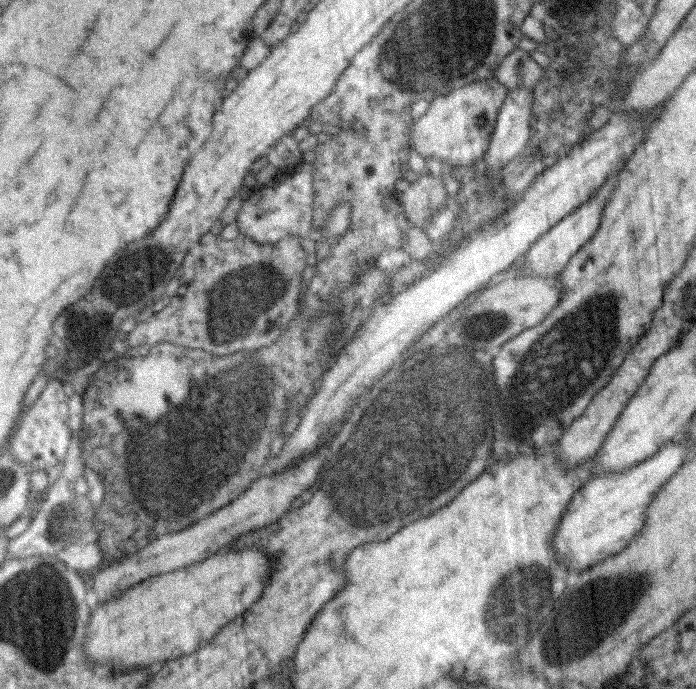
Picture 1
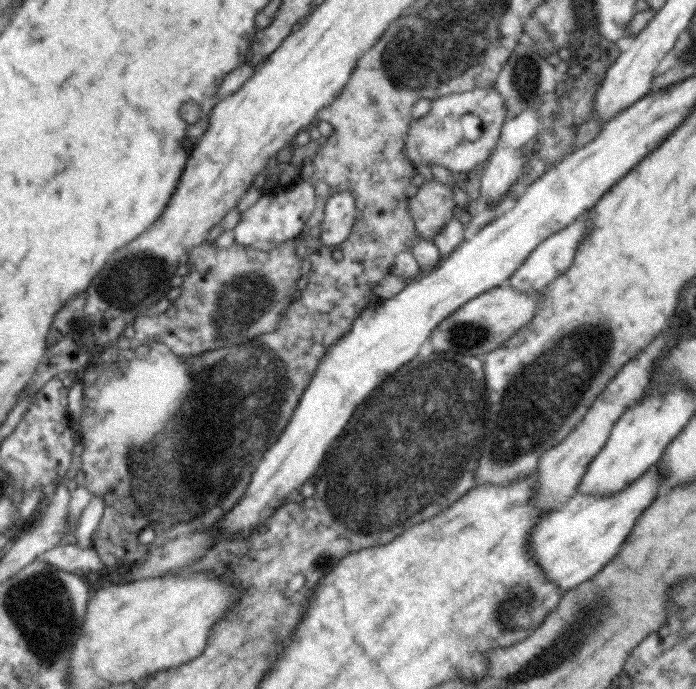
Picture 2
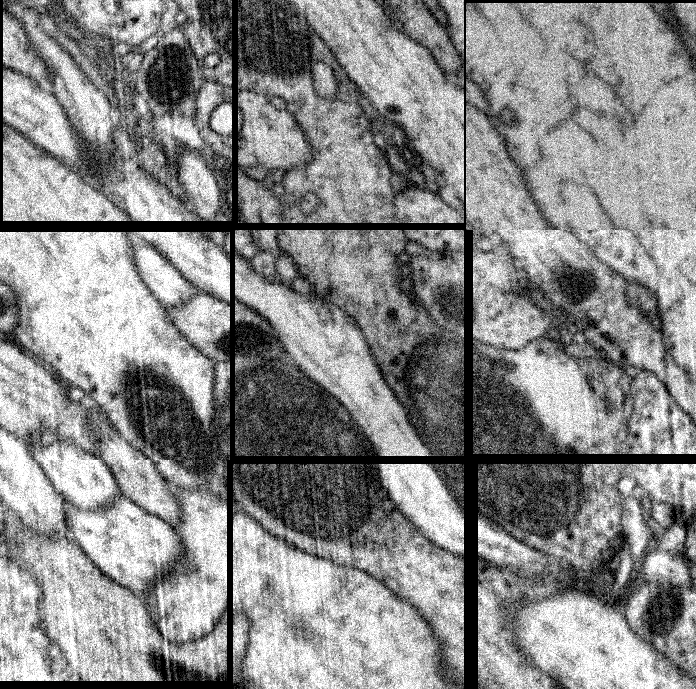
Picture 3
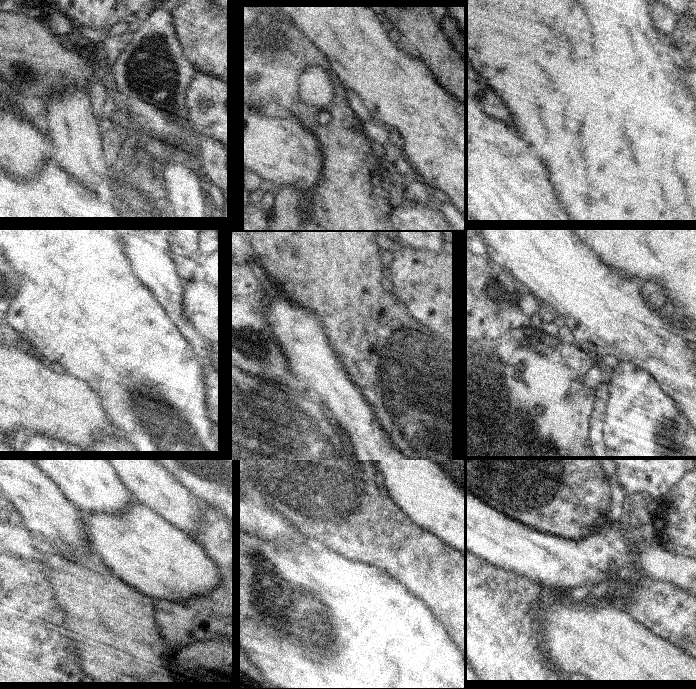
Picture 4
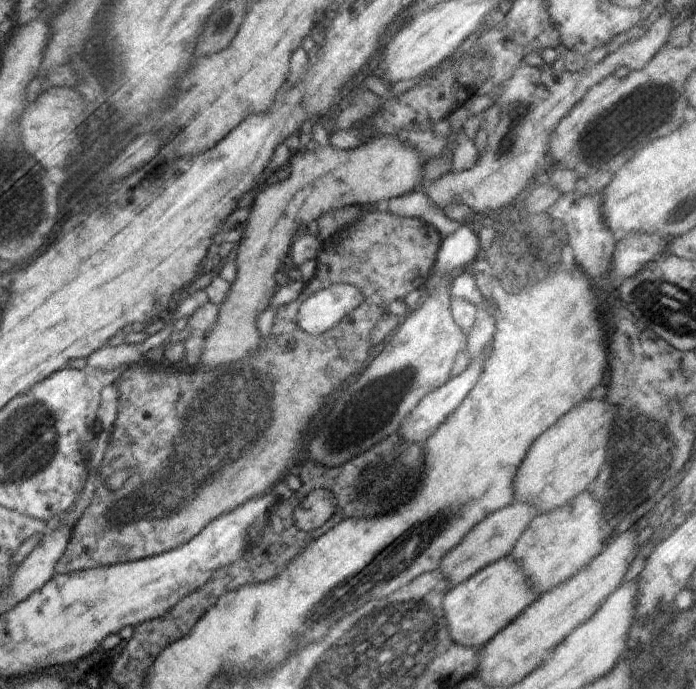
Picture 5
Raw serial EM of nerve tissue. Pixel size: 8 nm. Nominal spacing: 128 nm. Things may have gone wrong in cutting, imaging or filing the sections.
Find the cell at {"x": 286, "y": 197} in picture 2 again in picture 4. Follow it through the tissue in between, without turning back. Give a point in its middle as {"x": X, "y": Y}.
{"x": 421, "y": 224}

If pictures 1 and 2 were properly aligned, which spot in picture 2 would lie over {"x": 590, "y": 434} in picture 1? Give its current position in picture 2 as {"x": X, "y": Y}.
{"x": 590, "y": 434}

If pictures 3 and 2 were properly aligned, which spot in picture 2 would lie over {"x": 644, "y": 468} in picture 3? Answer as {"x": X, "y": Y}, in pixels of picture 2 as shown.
{"x": 65, "y": 464}

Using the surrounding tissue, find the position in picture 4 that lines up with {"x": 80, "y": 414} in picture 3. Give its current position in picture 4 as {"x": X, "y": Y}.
{"x": 59, "y": 392}

